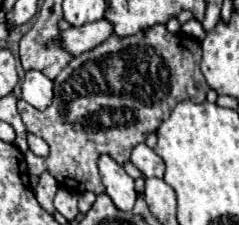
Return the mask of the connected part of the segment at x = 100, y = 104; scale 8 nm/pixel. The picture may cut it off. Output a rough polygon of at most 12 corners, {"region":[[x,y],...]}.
{"region":[[154,25],[108,37],[18,101],[50,153],[26,155],[72,193],[100,195],[164,97],[204,103],[198,41]]}

